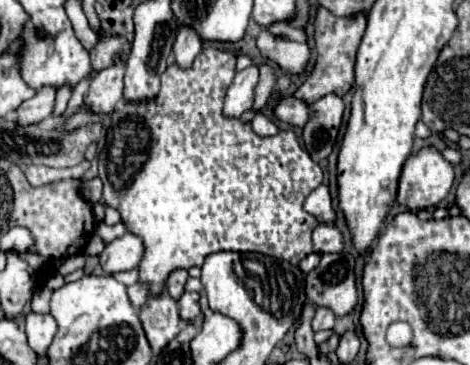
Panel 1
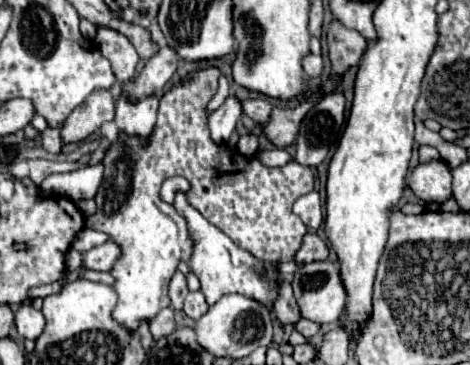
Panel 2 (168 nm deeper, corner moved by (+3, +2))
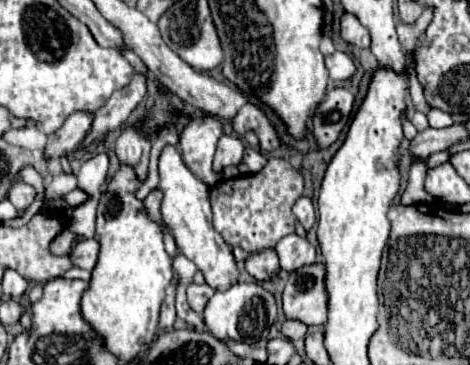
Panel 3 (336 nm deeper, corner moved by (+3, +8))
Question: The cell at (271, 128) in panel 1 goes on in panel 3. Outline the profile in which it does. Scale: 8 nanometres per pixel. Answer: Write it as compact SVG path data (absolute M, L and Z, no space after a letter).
M222 136L214 154L214 170L224 172L228 166L238 166L244 156L244 142L238 136Z

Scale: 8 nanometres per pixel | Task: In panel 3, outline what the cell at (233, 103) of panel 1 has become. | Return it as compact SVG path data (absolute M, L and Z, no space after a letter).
M200 116L194 118L180 132L180 140L178 140L186 168L190 168L190 172L194 172L194 176L200 178L204 184L208 184L210 188L224 180L222 174L212 170L212 158L220 136L222 136L222 126L218 118Z

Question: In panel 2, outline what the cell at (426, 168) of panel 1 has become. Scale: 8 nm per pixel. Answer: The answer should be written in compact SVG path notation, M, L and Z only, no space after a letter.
M442 160L418 164L406 178L406 184L420 200L438 204L442 204L446 198L452 196L450 182L452 182L450 168Z

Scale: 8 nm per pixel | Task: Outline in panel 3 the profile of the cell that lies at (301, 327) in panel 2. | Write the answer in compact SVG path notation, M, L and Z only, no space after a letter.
M286 320L286 322L282 324L282 328L280 328L282 336L288 338L288 340L292 340L292 342L304 338L304 336L306 336L306 330L308 330L306 324L302 324L302 322L292 322L292 320Z

